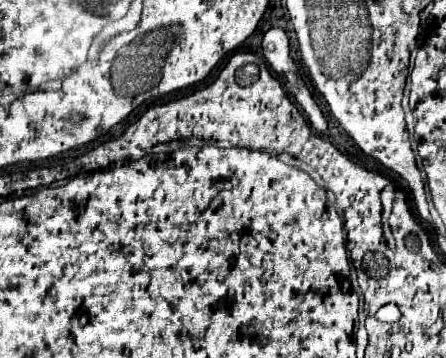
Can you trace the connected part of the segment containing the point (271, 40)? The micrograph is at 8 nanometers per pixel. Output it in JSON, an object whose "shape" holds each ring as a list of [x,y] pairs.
{"shape":[[[270,29],[264,35],[262,41],[262,49],[264,49],[264,57],[270,63],[270,67],[278,73],[278,75],[286,75],[286,73],[298,73],[292,57],[290,57],[290,41],[288,35],[282,29]]]}

